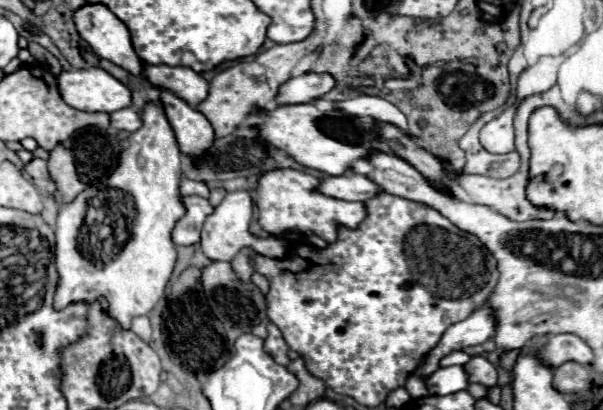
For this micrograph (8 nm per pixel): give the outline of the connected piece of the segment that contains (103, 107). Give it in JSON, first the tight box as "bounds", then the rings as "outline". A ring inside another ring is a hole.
{"bounds":[58,67,132,113],"outline":[[[100,67],[62,71],[58,87],[70,107],[88,113],[112,113],[132,105],[128,87]]]}

